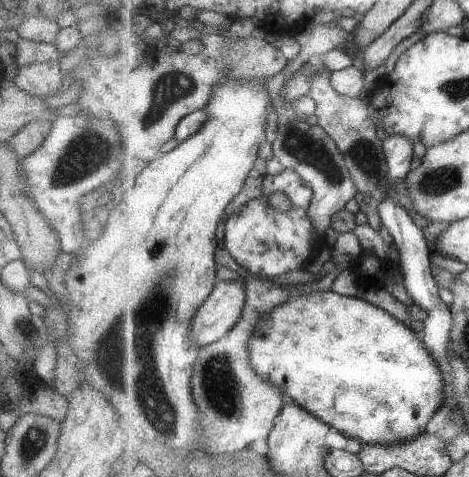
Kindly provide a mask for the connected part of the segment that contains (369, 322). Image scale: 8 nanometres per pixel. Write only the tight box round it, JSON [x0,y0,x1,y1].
[249,289,445,446]

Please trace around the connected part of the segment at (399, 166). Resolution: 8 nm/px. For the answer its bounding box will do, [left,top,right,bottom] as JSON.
[383,134,415,185]

